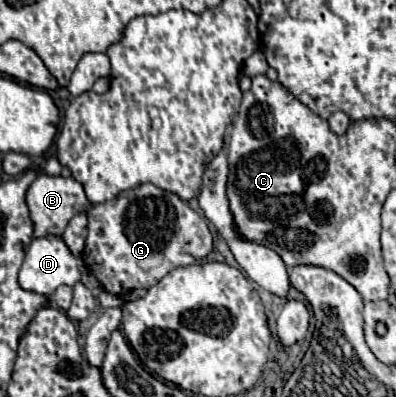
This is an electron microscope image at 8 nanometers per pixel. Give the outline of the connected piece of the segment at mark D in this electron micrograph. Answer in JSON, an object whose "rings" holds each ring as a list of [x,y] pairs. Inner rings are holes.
{"rings":[[[46,236],[46,238],[34,238],[30,242],[24,264],[20,268],[18,282],[24,290],[30,290],[30,292],[36,292],[42,296],[50,296],[62,284],[74,286],[80,280],[80,274],[82,274],[82,260],[70,254],[70,250],[62,238]]]}

